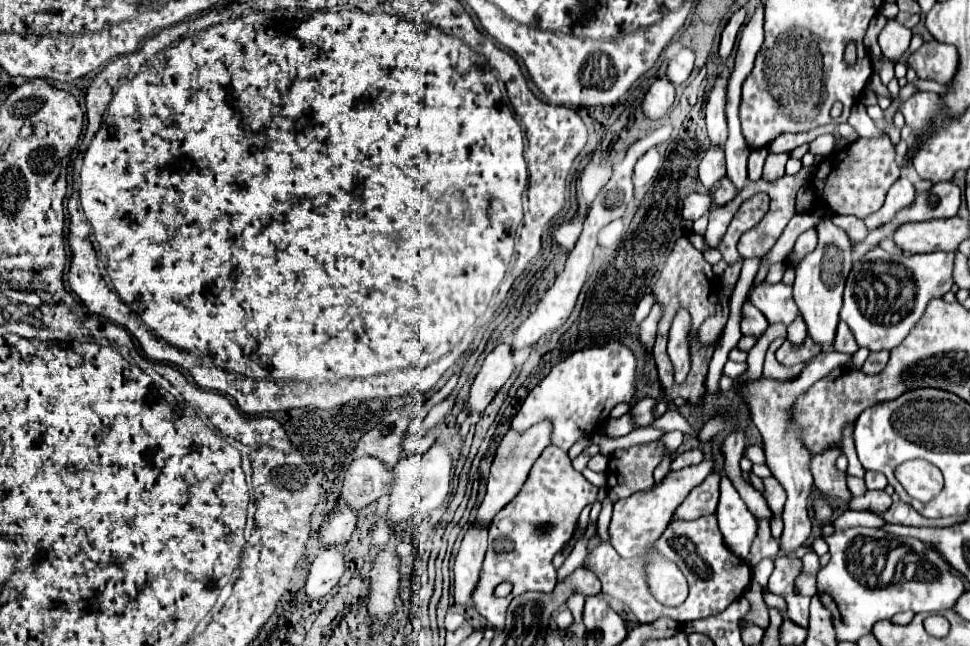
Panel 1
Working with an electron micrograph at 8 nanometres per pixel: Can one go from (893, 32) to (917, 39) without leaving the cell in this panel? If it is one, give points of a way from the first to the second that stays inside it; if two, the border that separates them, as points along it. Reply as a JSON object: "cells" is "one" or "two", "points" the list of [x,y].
{"cells":"two","points":[[884,59],[888,58],[890,60],[895,61],[899,60],[899,58],[909,49],[913,33],[915,32]]}

